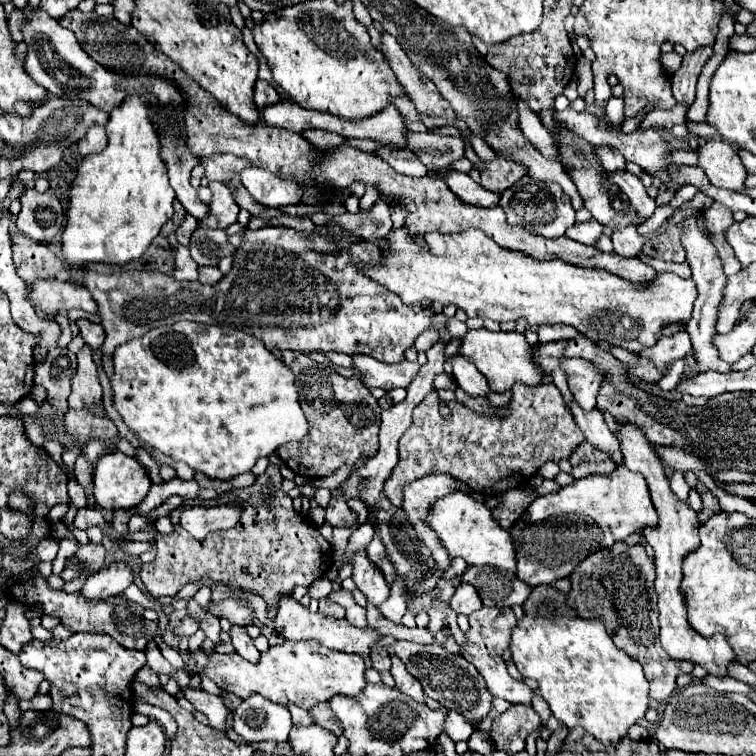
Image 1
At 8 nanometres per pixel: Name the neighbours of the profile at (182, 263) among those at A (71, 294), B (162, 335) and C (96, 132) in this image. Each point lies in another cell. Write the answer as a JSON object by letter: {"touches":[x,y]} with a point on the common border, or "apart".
{"A":"apart","B":"apart","C":"apart"}

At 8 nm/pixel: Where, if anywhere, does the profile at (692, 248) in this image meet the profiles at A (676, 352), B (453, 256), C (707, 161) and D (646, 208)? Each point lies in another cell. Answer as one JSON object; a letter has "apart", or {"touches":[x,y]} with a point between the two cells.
{"A":{"touches":[689,336]},"B":{"touches":[695,299]},"C":"apart","D":"apart"}

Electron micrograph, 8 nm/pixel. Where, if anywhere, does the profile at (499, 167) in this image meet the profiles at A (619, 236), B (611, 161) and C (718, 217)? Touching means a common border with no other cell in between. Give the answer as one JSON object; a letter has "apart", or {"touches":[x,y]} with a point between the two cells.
{"A":"apart","B":"apart","C":"apart"}

